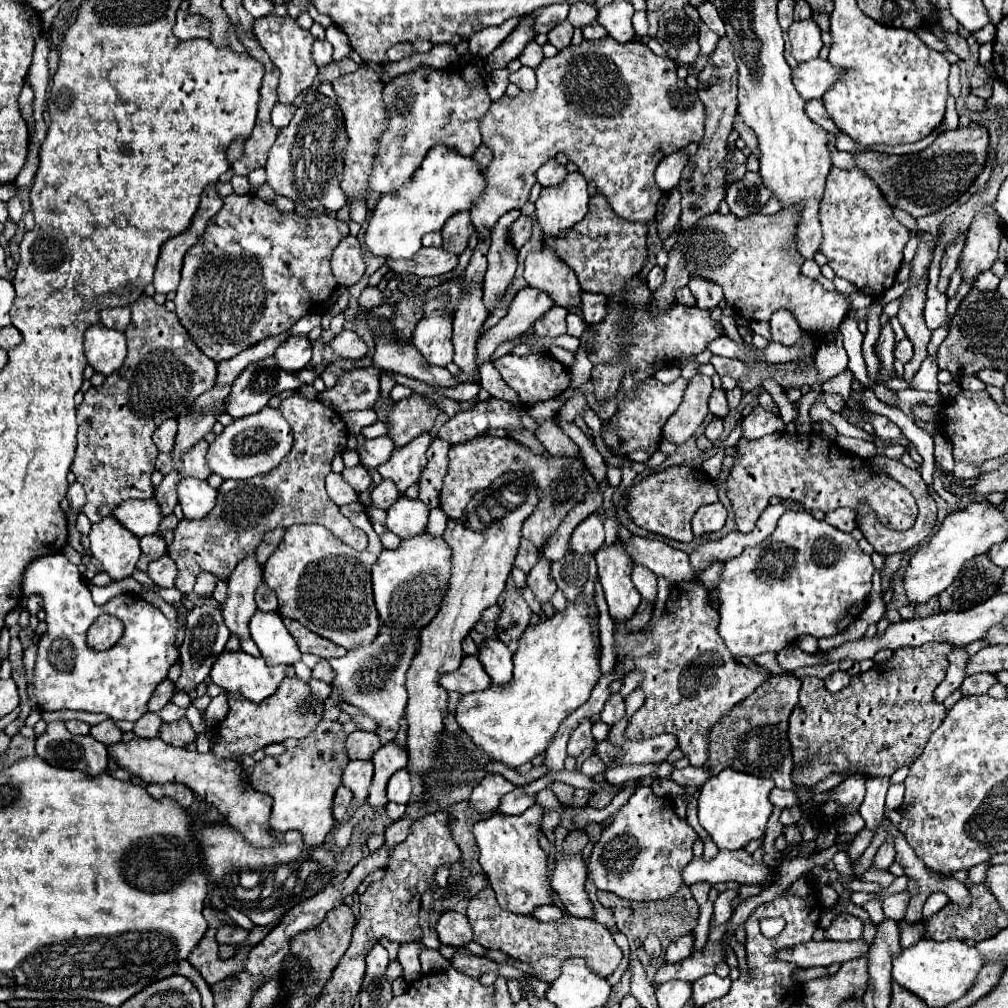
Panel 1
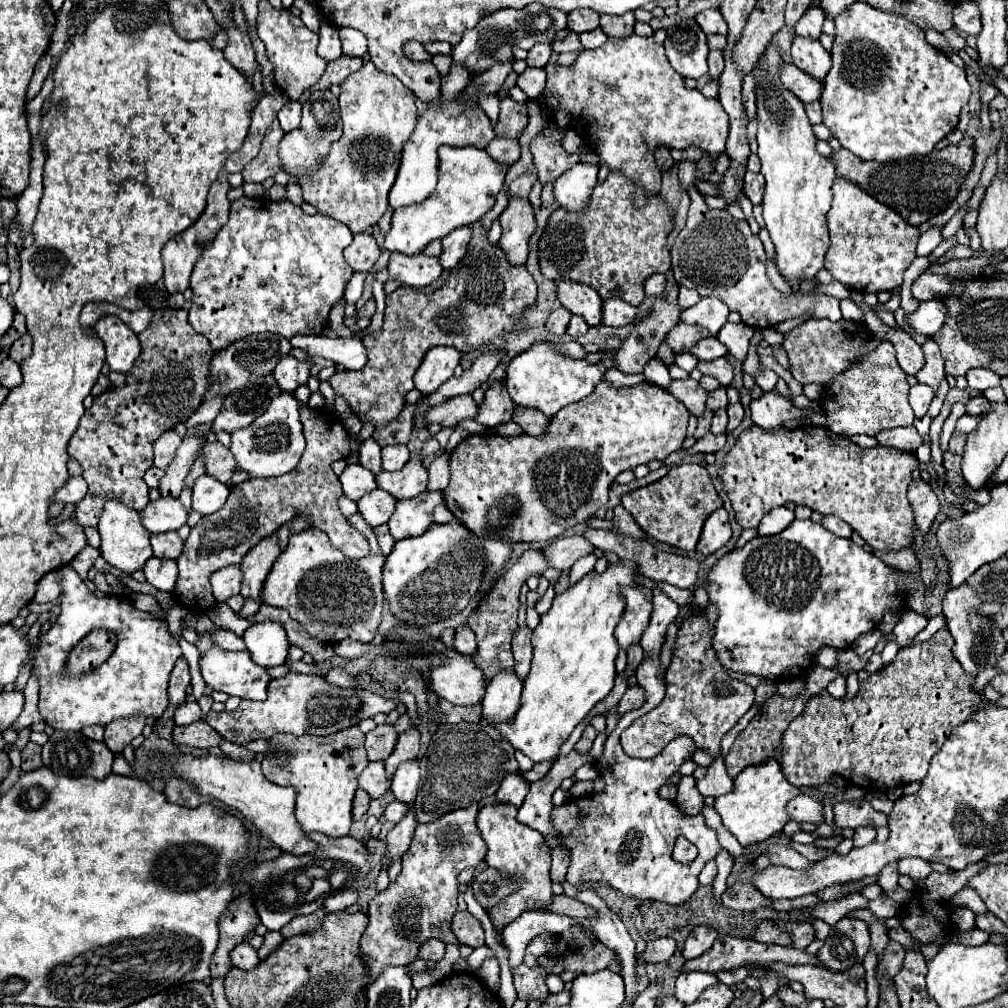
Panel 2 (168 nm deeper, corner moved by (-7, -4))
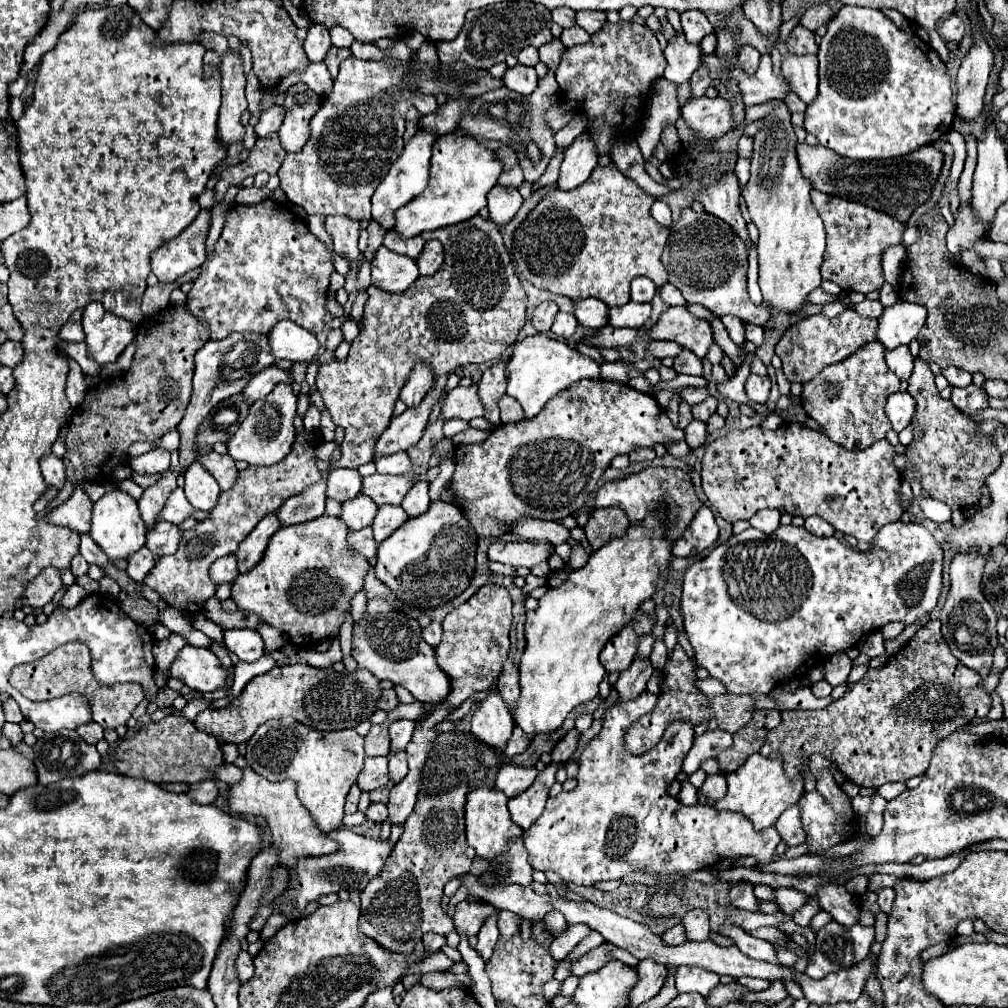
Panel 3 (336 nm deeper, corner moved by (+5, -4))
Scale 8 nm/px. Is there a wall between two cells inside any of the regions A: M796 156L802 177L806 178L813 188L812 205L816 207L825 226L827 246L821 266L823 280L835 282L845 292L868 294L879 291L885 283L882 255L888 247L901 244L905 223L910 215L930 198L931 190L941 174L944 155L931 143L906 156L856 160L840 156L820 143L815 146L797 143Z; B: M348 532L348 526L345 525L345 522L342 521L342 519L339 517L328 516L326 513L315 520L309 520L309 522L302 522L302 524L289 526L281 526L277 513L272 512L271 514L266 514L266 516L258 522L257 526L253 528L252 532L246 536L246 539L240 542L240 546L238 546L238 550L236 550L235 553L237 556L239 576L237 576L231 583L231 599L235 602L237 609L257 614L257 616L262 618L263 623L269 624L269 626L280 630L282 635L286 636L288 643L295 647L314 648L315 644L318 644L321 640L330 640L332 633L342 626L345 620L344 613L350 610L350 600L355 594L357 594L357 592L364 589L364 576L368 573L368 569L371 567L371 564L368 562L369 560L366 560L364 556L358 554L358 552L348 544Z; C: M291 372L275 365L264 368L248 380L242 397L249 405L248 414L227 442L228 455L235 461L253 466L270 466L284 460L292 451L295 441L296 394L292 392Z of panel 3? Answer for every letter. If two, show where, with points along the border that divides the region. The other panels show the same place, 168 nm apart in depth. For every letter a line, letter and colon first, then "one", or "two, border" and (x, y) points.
A: two, border (813, 189), (863, 203), (884, 211), (904, 223)
B: two, border (281, 527), (267, 541), (267, 546), (261, 558), (252, 567), (243, 573), (239, 573)
C: two, border (290, 383), (280, 381), (263, 397), (249, 405)

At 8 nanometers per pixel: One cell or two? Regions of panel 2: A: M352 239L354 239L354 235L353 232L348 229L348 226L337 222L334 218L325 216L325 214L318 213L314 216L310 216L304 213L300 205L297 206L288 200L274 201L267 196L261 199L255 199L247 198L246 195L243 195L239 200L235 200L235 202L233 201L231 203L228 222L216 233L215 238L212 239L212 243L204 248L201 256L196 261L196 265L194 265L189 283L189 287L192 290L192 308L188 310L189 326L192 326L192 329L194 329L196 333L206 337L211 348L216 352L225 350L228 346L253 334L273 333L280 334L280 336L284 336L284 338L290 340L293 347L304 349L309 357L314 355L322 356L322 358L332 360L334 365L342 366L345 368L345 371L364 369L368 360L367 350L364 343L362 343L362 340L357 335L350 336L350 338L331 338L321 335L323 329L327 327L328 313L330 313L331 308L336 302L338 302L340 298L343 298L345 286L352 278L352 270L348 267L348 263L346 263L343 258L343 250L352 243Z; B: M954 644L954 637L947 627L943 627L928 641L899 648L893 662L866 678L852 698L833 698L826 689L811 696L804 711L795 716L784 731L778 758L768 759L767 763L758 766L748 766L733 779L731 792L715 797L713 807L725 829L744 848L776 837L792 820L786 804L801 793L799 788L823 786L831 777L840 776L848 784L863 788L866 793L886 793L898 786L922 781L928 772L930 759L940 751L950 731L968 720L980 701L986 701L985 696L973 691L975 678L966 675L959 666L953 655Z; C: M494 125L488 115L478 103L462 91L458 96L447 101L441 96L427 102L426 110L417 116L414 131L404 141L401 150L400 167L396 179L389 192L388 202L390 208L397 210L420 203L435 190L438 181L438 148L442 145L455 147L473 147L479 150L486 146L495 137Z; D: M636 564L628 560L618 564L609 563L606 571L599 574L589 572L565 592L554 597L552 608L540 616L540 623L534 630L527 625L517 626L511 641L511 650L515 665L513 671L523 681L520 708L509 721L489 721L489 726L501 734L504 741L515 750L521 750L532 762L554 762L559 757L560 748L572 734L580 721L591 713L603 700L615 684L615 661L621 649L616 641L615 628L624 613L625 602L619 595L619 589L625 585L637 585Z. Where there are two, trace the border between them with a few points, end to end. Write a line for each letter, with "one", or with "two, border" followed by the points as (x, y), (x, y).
A: two, border (320, 334), (299, 333), (290, 340)
B: two, border (777, 759), (783, 775), (798, 788)
C: one
D: two, border (532, 631), (530, 634), (532, 657), (529, 671), (523, 681)

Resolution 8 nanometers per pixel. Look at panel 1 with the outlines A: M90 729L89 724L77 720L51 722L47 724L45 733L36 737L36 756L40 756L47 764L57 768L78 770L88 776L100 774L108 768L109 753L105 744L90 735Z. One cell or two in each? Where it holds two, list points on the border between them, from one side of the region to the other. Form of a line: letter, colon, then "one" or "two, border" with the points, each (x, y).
A: two, border (64, 722), (64, 725), (72, 733), (89, 735)

